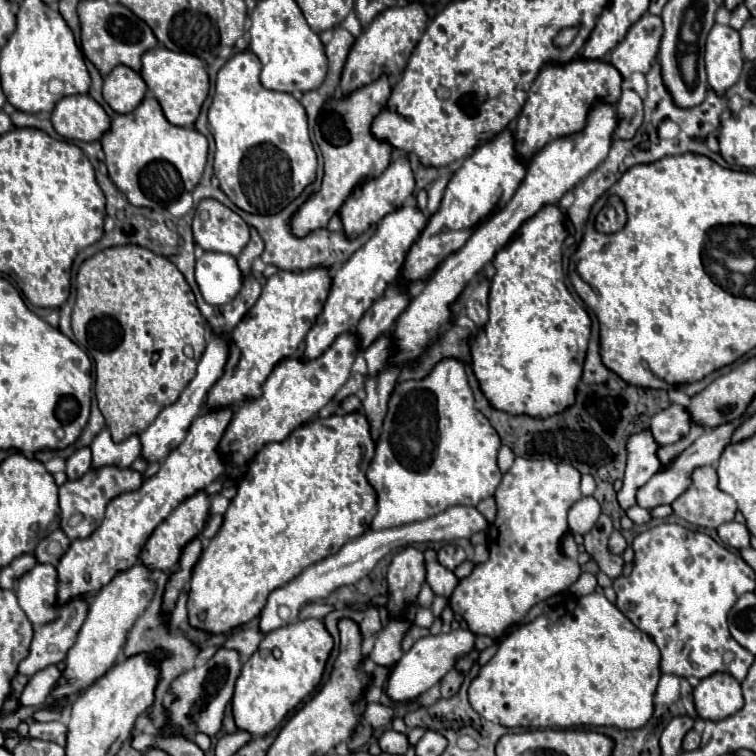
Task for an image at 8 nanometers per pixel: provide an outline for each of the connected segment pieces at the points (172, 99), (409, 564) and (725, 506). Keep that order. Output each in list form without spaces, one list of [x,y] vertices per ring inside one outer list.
[[[165,47],[149,49],[147,53],[143,53],[141,61],[143,61],[141,77],[147,83],[147,89],[159,101],[167,121],[179,127],[191,127],[209,93],[209,75],[203,61],[191,53],[177,53]]]
[[[405,547],[397,553],[387,571],[389,581],[389,605],[391,615],[399,615],[399,611],[407,603],[417,601],[417,593],[425,581],[425,559],[417,547]]]
[[[703,465],[703,469],[695,469],[695,473],[691,473],[687,493],[677,497],[671,507],[677,517],[707,529],[717,529],[731,521],[737,511],[735,499],[719,489],[717,473],[711,465]]]

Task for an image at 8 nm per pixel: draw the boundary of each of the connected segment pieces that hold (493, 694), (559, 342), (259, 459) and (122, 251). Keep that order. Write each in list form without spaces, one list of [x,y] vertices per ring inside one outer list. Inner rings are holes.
[[[589,593],[573,597],[563,607],[513,631],[499,645],[493,659],[481,667],[477,679],[473,679],[469,701],[481,717],[503,727],[567,729],[577,725],[613,725],[619,729],[639,729],[653,715],[653,693],[659,677],[659,647],[655,641],[637,629],[603,593]]]
[[[545,205],[535,217],[525,221],[521,229],[515,233],[515,237],[495,255],[493,265],[495,265],[495,277],[491,279],[491,291],[489,291],[489,321],[479,329],[475,337],[471,337],[471,367],[473,373],[479,381],[479,387],[483,389],[483,395],[495,409],[503,409],[505,413],[527,413],[529,417],[551,417],[555,413],[563,413],[563,409],[569,409],[575,403],[575,391],[577,383],[581,379],[583,371],[583,361],[585,361],[585,351],[587,351],[587,341],[589,341],[589,329],[591,329],[591,319],[587,311],[571,297],[563,283],[563,265],[561,265],[561,245],[563,239],[567,237],[567,229],[563,225],[565,215],[559,211],[557,205]]]
[[[353,413],[353,415],[345,415],[345,417],[331,415],[331,417],[325,417],[325,419],[315,419],[315,421],[309,421],[307,425],[295,429],[285,441],[265,445],[253,457],[253,461],[251,461],[247,473],[245,473],[245,477],[239,481],[237,495],[231,501],[227,513],[223,515],[225,521],[223,521],[219,533],[209,541],[207,549],[203,549],[203,553],[201,553],[201,557],[199,557],[195,569],[193,569],[191,587],[187,591],[187,613],[189,613],[191,627],[203,629],[203,631],[213,633],[213,635],[221,635],[221,633],[229,633],[231,629],[249,623],[253,617],[257,617],[263,611],[263,605],[267,603],[267,597],[269,597],[271,591],[283,587],[285,583],[289,583],[291,579],[295,579],[305,567],[321,561],[329,553],[335,555],[347,541],[353,541],[355,537],[361,537],[371,527],[371,521],[373,521],[373,515],[375,515],[375,505],[377,505],[377,495],[375,495],[373,487],[369,485],[369,481],[365,477],[367,463],[371,463],[373,453],[375,453],[375,443],[371,441],[371,435],[369,435],[369,423],[367,423],[367,419],[361,413]]]
[[[115,245],[115,247],[109,247],[109,249],[103,249],[99,253],[95,253],[93,257],[89,257],[87,261],[81,263],[81,267],[77,271],[77,301],[75,301],[75,307],[73,307],[71,327],[73,327],[73,333],[75,333],[75,339],[77,339],[79,347],[87,355],[91,355],[93,361],[95,361],[95,375],[97,375],[95,377],[95,397],[97,397],[99,409],[101,409],[101,413],[105,417],[107,429],[111,431],[115,441],[123,441],[133,433],[145,431],[155,421],[155,417],[159,415],[159,411],[163,407],[175,403],[177,397],[181,395],[183,387],[195,377],[197,361],[205,351],[205,321],[203,321],[203,315],[199,313],[199,307],[195,303],[195,295],[193,295],[191,287],[187,285],[183,273],[167,257],[155,255],[153,251],[149,251],[145,247],[139,247],[139,245]],[[155,353],[159,353],[157,361],[153,361]]]

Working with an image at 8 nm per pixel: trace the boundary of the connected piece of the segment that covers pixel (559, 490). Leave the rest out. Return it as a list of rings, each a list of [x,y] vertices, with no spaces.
[[[517,457],[513,467],[503,475],[501,485],[495,491],[497,499],[497,519],[487,527],[487,547],[489,561],[475,565],[473,573],[459,581],[449,605],[459,613],[475,635],[487,635],[491,639],[499,637],[509,625],[523,619],[523,615],[539,601],[565,591],[581,575],[577,561],[569,559],[561,548],[565,533],[570,533],[567,509],[579,501],[583,495],[579,491],[581,475],[569,463],[553,463],[549,459],[521,459]]]

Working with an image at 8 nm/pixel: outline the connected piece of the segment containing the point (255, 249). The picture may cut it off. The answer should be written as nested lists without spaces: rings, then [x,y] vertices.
[[[251,227],[251,241],[247,243],[247,247],[245,247],[245,249],[241,251],[241,255],[237,257],[237,263],[239,263],[241,271],[243,271],[243,275],[247,275],[247,273],[251,271],[253,259],[261,257],[261,253],[263,253],[263,239],[259,237],[257,229]]]

